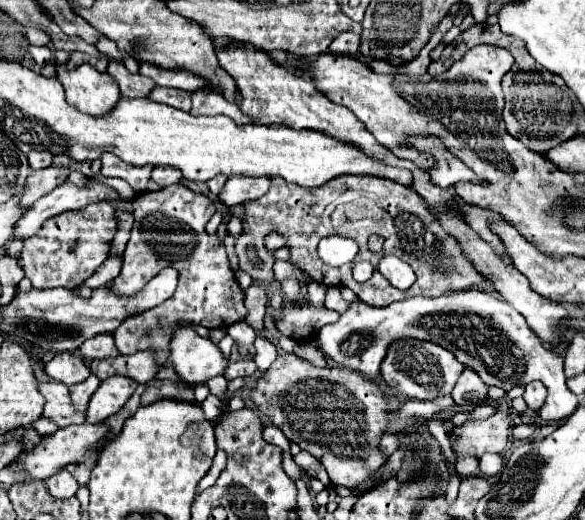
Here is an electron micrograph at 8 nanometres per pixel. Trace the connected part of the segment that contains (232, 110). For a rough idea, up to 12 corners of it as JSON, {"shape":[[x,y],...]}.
{"shape":[[212,89],[192,93],[194,115],[226,115],[238,125],[254,123],[238,103]]}

